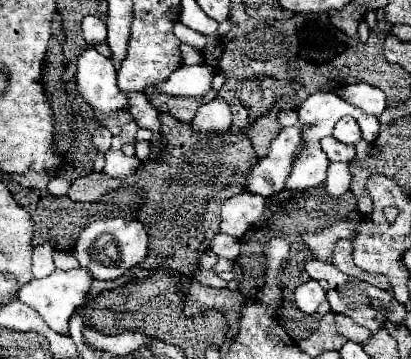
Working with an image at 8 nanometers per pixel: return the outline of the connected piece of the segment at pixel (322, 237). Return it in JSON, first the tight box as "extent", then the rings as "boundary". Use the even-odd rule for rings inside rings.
{"extent":[300,210,364,264],"boundary":[[[354,210],[354,212],[348,214],[348,218],[344,218],[342,222],[328,224],[328,226],[326,226],[324,230],[320,230],[318,234],[302,232],[302,234],[300,234],[300,240],[302,240],[302,244],[310,250],[310,254],[312,254],[314,260],[332,264],[332,256],[334,256],[336,242],[342,240],[342,238],[352,240],[352,238],[358,234],[358,228],[360,228],[362,218],[364,218],[364,216],[362,216],[358,210]]]}

